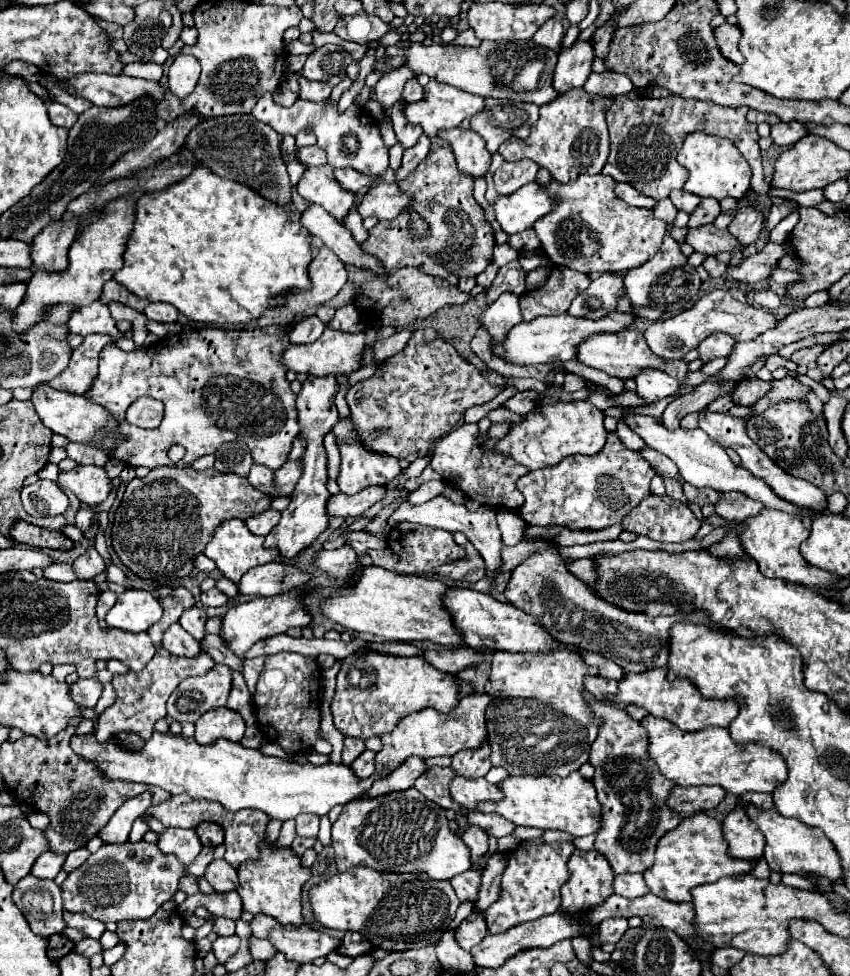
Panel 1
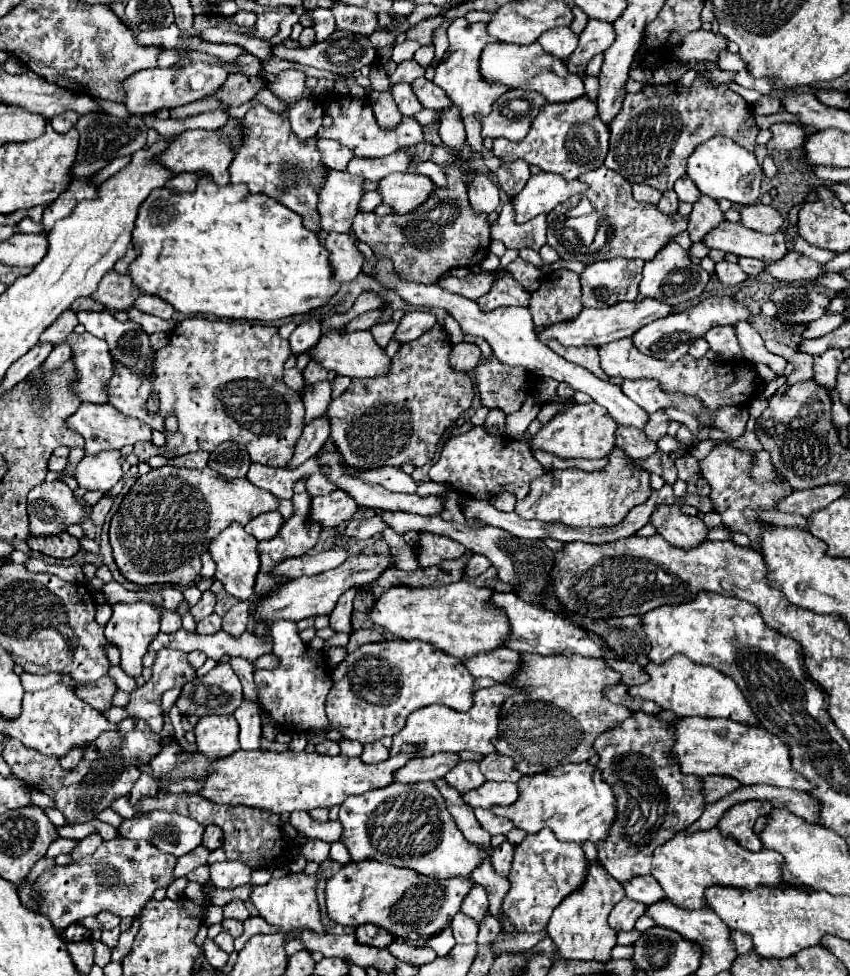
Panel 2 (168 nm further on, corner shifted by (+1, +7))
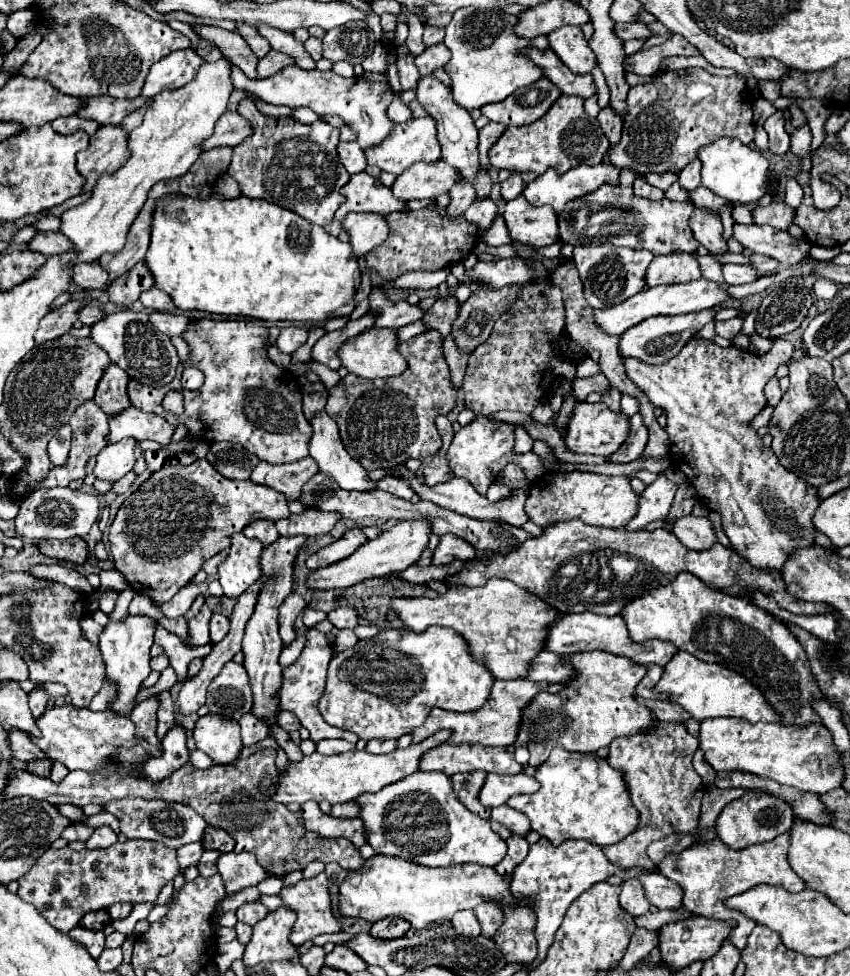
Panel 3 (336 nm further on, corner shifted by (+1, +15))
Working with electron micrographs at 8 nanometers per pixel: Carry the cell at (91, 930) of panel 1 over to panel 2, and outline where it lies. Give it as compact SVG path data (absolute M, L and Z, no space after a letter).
M105 911L105 913L99 913L97 915L97 921L99 921L99 925L101 925L101 929L113 929L113 927L117 927L119 925L119 917L117 915L113 915L113 913L109 913L109 911Z

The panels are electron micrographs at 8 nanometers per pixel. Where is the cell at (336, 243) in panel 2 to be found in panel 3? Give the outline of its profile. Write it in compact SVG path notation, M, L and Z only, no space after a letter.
M349 213L343 227L351 235L351 245L355 245L355 255L363 257L373 247L381 245L389 235L389 225L383 215L375 213Z

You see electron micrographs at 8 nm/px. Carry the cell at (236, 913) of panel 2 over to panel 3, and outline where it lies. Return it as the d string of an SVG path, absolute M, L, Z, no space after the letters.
M249 903L249 905L243 905L237 909L237 919L241 923L247 923L247 925L255 925L257 921L261 921L265 915L269 913L269 909L261 903Z

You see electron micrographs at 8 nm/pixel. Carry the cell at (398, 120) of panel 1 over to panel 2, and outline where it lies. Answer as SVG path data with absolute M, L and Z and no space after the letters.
M397 83L397 85L393 85L391 93L393 93L393 99L395 99L399 111L403 113L403 117L415 117L419 111L423 111L423 105L417 99L417 95L413 93L409 83Z

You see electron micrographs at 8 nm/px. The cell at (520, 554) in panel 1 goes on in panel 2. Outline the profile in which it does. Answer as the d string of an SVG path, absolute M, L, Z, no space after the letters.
M475 555L475 557L471 557L471 561L469 561L467 565L469 565L469 567L467 567L467 577L477 577L477 575L485 573L485 571L491 567L491 563L487 561L485 555Z

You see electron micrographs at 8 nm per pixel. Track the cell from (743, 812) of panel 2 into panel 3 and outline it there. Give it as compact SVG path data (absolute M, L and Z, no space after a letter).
M747 791L743 797L725 805L725 809L721 811L715 823L715 829L717 829L717 837L731 849L745 849L749 845L773 841L777 835L789 831L793 821L795 821L795 813L791 805L787 805L785 801L763 791Z

